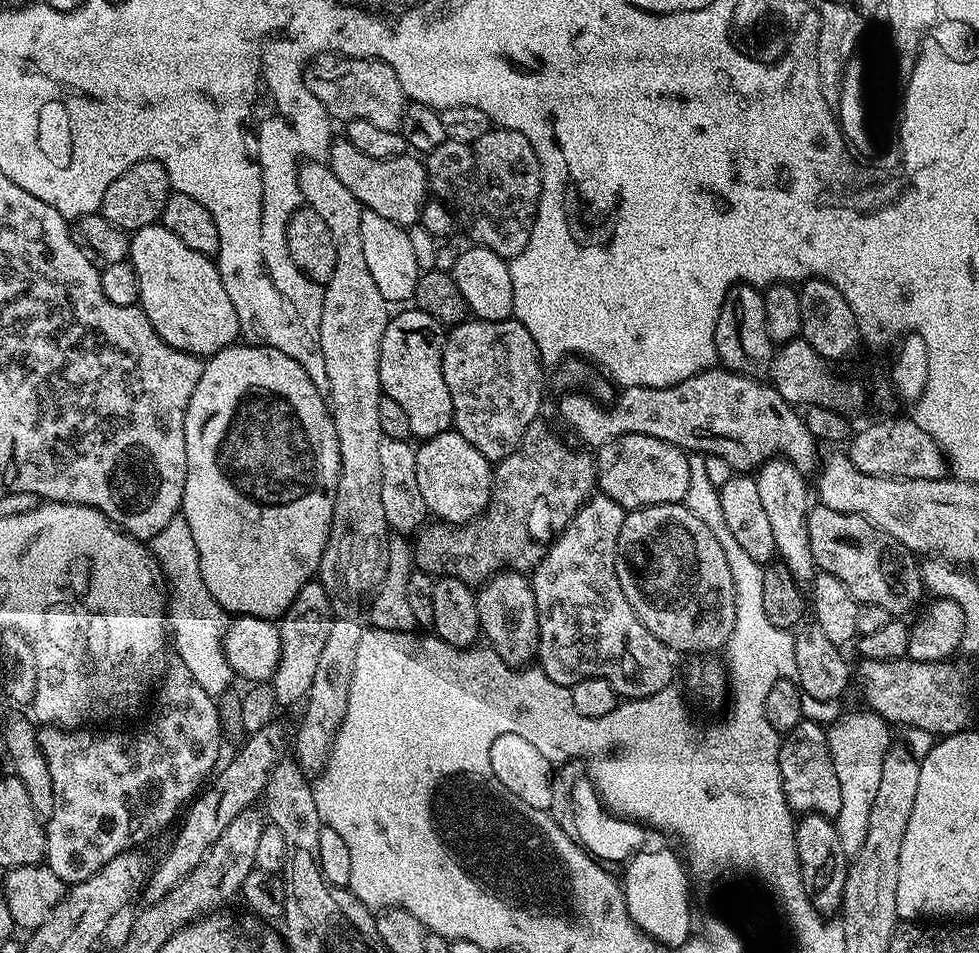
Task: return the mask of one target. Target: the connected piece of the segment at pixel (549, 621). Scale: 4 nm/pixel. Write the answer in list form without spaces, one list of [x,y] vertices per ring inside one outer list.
[[[593,494],[578,509],[574,518],[559,536],[548,546],[539,564],[532,569],[530,579],[534,590],[534,602],[538,606],[538,667],[556,684],[571,686],[586,678],[602,678],[610,682],[617,697],[641,700],[658,694],[673,683],[676,664],[672,649],[668,648],[642,622],[637,620],[626,594],[622,594],[622,582],[618,582],[616,569],[616,539],[622,530],[626,509],[614,498]]]

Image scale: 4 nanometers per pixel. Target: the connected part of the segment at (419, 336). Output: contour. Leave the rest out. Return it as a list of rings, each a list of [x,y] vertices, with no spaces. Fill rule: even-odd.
[[[400,310],[400,312],[391,317],[386,326],[386,334],[382,334],[382,346],[380,347],[380,391],[383,395],[394,398],[394,402],[398,402],[398,406],[402,406],[402,410],[406,413],[406,419],[410,421],[410,430],[412,431],[412,436],[417,439],[417,441],[423,442],[434,438],[438,434],[449,431],[453,427],[452,422],[452,403],[450,402],[450,390],[446,386],[446,378],[442,374],[442,354],[444,353],[444,342],[446,339],[446,328],[445,325],[440,324],[433,318],[430,314],[421,312],[419,310],[411,310],[412,312],[404,312],[408,310]]]

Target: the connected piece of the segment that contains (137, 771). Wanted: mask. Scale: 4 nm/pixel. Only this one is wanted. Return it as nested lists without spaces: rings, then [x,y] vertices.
[[[169,663],[164,678],[155,691],[154,700],[155,696],[156,713],[137,732],[100,732],[95,736],[94,733],[88,732],[92,730],[65,730],[59,726],[48,726],[39,733],[40,749],[43,750],[46,762],[50,766],[50,782],[54,786],[54,814],[46,822],[46,835],[48,837],[46,863],[50,870],[54,870],[54,874],[58,874],[58,878],[66,886],[82,882],[86,874],[102,870],[102,866],[106,866],[115,856],[135,849],[137,846],[144,846],[140,844],[146,843],[151,836],[158,835],[172,819],[175,821],[185,811],[186,805],[205,787],[206,781],[213,775],[214,769],[217,767],[216,759],[220,756],[222,712],[217,701],[206,694],[202,690],[202,686],[198,686],[198,682],[194,682],[190,670],[186,670],[186,666],[182,663]]]

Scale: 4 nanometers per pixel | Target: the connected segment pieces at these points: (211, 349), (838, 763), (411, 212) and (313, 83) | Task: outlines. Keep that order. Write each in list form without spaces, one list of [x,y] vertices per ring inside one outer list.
[[[157,222],[145,228],[137,228],[131,233],[127,259],[134,266],[134,274],[138,278],[138,306],[146,314],[153,330],[170,347],[188,352],[191,356],[207,358],[224,348],[232,347],[241,339],[238,314],[226,295],[226,286],[222,286],[222,278],[215,263],[209,257],[198,254],[198,250],[190,250],[186,242],[182,242],[178,234],[166,230],[163,223]]]
[[[852,712],[830,724],[828,745],[838,774],[838,786],[842,786],[842,810],[834,818],[838,838],[842,838],[842,850],[850,858],[860,851],[866,842],[866,826],[870,826],[870,806],[874,806],[874,794],[878,794],[878,781],[882,779],[882,762],[890,747],[888,721],[875,714],[859,716]]]
[[[338,138],[333,141],[328,156],[332,173],[354,198],[358,198],[361,207],[371,209],[405,228],[410,228],[419,221],[430,189],[427,167],[417,155],[404,153],[394,159],[376,159],[358,150],[347,138]]]
[[[325,54],[311,61],[306,72],[308,89],[315,94],[318,102],[327,110],[328,115],[340,122],[349,120],[365,120],[374,122],[374,126],[382,126],[384,130],[401,131],[405,123],[406,97],[404,87],[394,74],[394,70],[382,60],[371,58],[337,58],[332,54]]]

